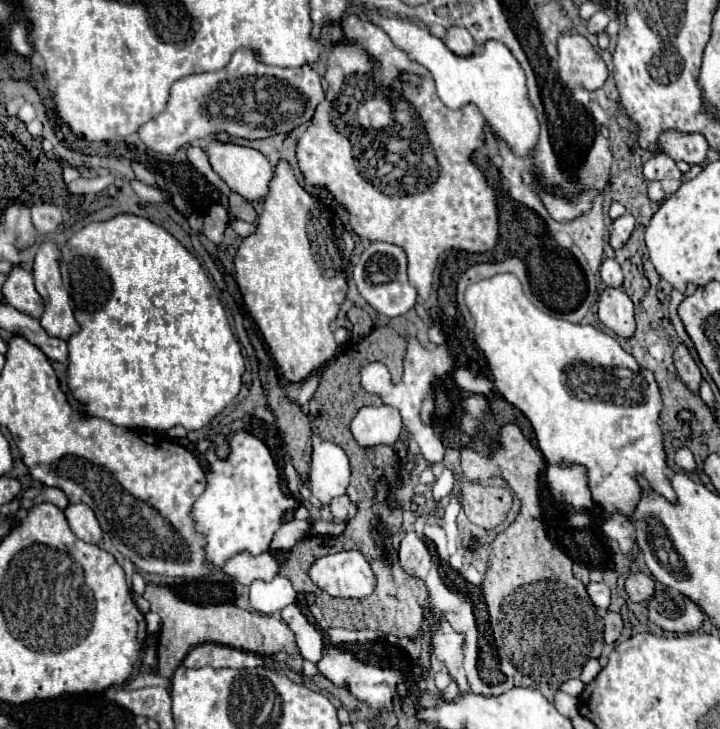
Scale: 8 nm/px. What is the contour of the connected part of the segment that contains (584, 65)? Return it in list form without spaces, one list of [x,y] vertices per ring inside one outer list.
[[[566,32],[558,40],[558,76],[568,90],[578,86],[598,90],[606,82],[608,72],[586,36]]]

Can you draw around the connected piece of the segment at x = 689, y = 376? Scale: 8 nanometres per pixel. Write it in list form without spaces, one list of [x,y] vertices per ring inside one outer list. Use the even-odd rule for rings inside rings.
[[[680,344],[674,352],[674,366],[682,378],[682,382],[692,390],[692,392],[698,392],[698,386],[700,386],[700,380],[702,380],[702,374],[700,374],[700,368],[696,366],[696,362],[692,360],[688,348],[684,344]]]

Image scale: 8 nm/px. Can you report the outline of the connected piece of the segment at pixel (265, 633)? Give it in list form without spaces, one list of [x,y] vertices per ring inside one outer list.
[[[148,584],[144,598],[150,602],[150,610],[162,618],[160,630],[160,646],[158,646],[158,676],[172,678],[174,670],[186,658],[186,654],[204,642],[216,642],[222,646],[236,646],[244,652],[254,652],[260,656],[274,656],[278,652],[286,652],[290,658],[296,656],[296,636],[276,616],[264,616],[258,612],[248,612],[238,606],[194,606],[190,602],[180,600],[166,586]]]

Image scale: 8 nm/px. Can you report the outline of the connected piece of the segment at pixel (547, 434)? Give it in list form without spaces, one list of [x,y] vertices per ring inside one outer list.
[[[498,274],[470,284],[466,288],[466,306],[476,320],[476,346],[488,360],[498,392],[526,414],[548,464],[584,466],[594,502],[604,512],[618,512],[628,520],[634,518],[636,506],[644,496],[636,476],[642,476],[652,492],[662,494],[668,502],[676,502],[676,492],[668,476],[662,430],[658,426],[658,414],[662,410],[658,384],[654,374],[640,368],[618,340],[590,324],[572,324],[544,314],[526,298],[520,280],[512,274]]]

